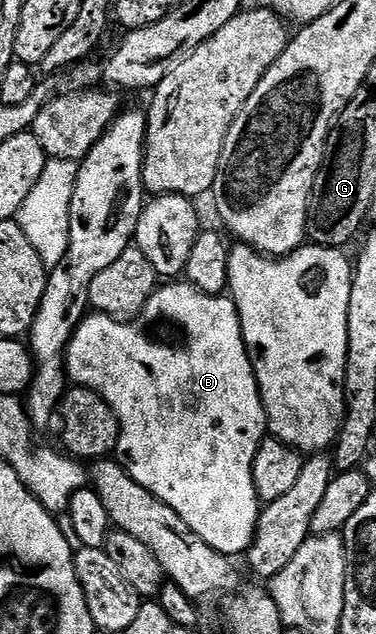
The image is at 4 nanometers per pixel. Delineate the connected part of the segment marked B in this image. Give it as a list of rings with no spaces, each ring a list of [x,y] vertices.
[[[185,281],[171,283],[174,283],[171,287],[159,286],[133,321],[123,321],[113,315],[101,313],[87,314],[66,349],[66,373],[77,386],[95,391],[117,413],[119,426],[117,454],[129,475],[137,483],[144,485],[144,489],[148,489],[148,493],[155,495],[161,503],[172,508],[184,521],[184,525],[188,525],[188,529],[192,529],[196,537],[212,545],[212,549],[227,557],[235,557],[234,555],[238,554],[241,556],[249,551],[250,543],[254,540],[254,530],[258,527],[260,500],[254,484],[254,458],[268,431],[266,410],[254,376],[254,364],[246,354],[246,342],[242,336],[240,317],[233,299],[222,295],[205,295]]]

